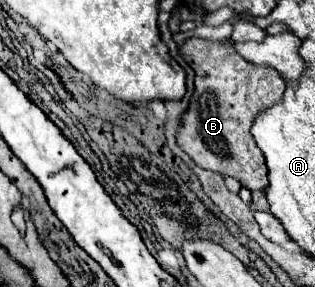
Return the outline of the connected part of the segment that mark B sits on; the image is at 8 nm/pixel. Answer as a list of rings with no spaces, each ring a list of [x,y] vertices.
[[[188,38],[180,46],[180,56],[186,62],[190,62],[196,76],[194,76],[192,100],[188,104],[188,110],[180,116],[182,124],[180,124],[180,130],[176,132],[178,146],[196,162],[196,166],[220,172],[224,176],[232,176],[248,190],[260,190],[260,188],[268,186],[266,158],[262,156],[260,148],[256,146],[256,142],[250,134],[250,128],[262,110],[266,110],[282,100],[282,94],[286,90],[286,82],[280,78],[280,74],[276,70],[254,66],[248,60],[244,60],[232,46],[222,46],[212,40]]]

